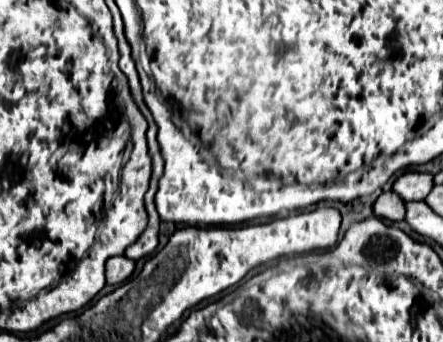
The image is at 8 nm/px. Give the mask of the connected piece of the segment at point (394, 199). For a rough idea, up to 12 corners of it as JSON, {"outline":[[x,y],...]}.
{"outline":[[395,191],[375,201],[377,217],[405,219],[405,201]]}

